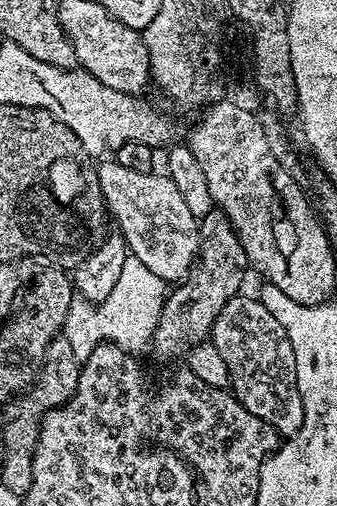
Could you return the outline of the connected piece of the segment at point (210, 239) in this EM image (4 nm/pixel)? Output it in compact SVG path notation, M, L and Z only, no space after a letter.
M213 209L198 221L198 257L189 275L167 294L160 321L154 330L152 348L158 359L185 356L193 344L201 344L211 334L220 309L243 290L248 264L244 245L236 237L224 212Z

